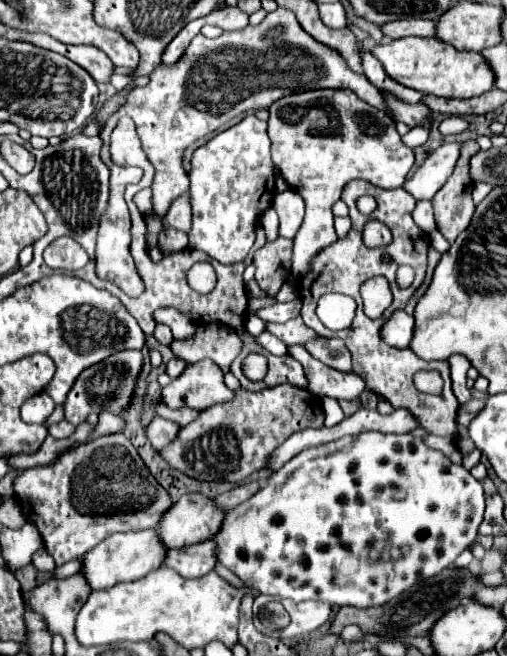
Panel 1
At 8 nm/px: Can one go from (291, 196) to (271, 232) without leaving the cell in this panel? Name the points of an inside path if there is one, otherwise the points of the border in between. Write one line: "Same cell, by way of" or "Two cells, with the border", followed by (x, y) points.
Two cells, with the border (272, 207), (277, 212), (279, 218), (279, 235)

